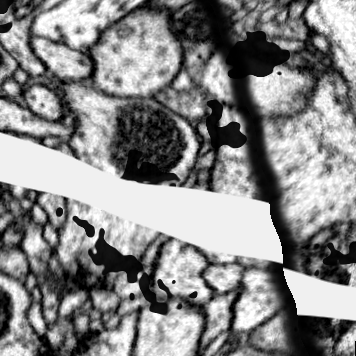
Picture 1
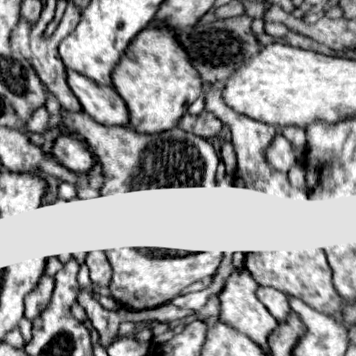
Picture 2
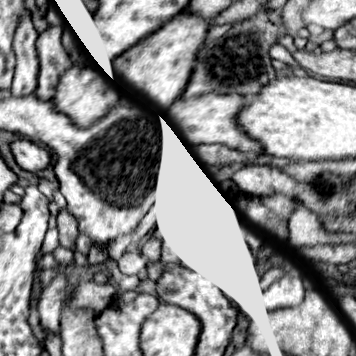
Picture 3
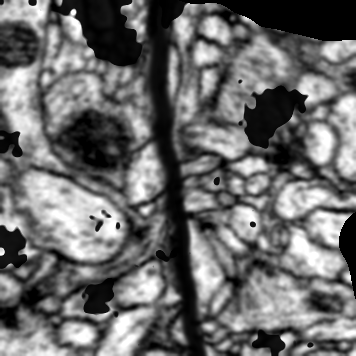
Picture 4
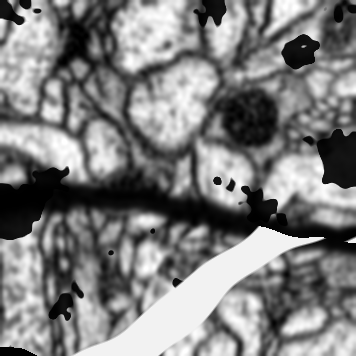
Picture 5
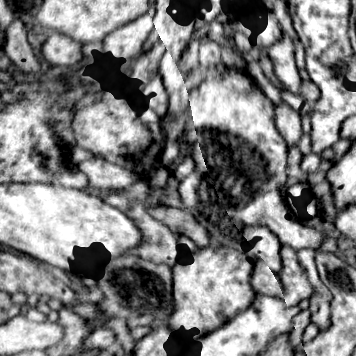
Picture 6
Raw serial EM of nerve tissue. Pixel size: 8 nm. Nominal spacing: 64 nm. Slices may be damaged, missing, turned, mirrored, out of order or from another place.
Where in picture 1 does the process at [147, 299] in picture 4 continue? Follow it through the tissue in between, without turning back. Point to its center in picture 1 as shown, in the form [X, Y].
[68, 66]

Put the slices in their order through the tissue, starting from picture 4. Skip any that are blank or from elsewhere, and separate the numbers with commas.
4, 5, 3, 6, 2, 1

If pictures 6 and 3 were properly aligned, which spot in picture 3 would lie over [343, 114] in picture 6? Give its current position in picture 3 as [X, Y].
[16, 233]

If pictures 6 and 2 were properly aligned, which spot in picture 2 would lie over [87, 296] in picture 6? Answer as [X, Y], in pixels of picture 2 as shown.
[274, 24]

